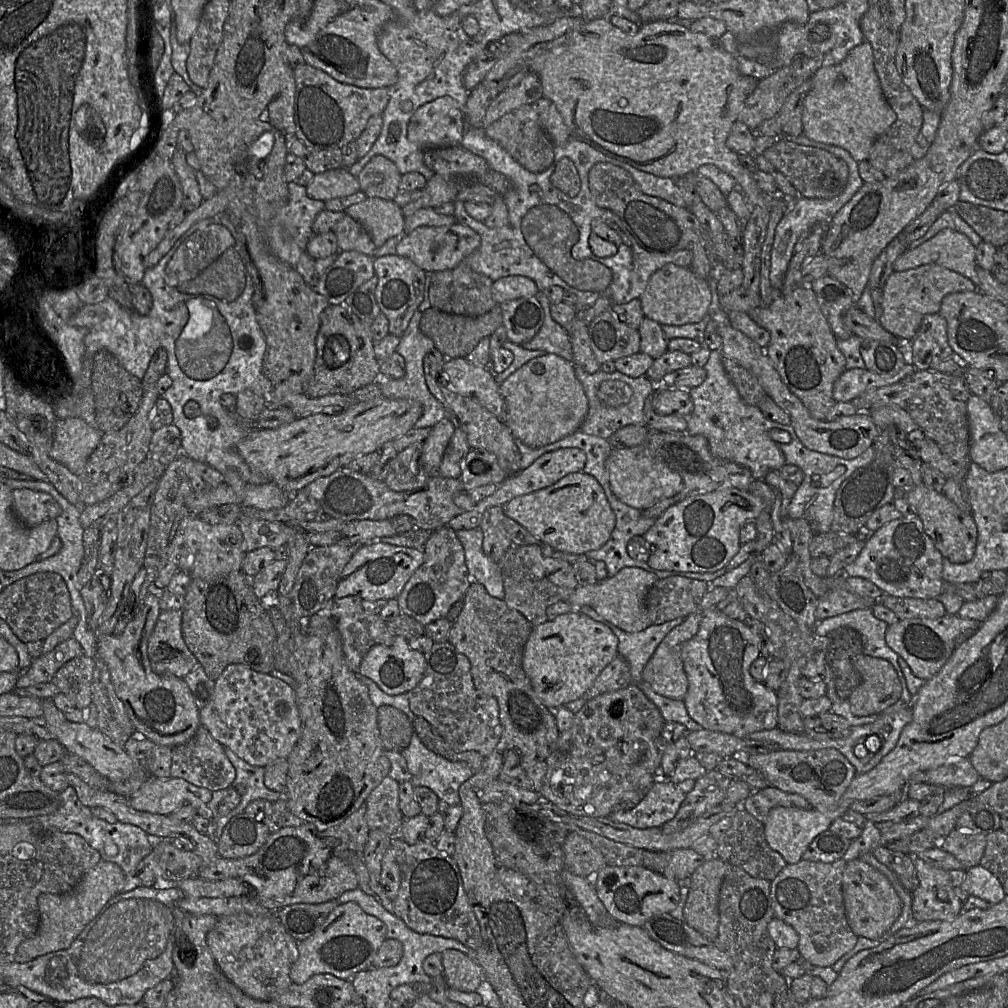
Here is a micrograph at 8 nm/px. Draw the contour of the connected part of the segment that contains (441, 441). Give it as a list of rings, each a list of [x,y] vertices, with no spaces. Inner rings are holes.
[[[443,419],[436,424],[423,442],[420,463],[430,475],[438,474],[444,452],[455,432],[456,426],[450,419]]]

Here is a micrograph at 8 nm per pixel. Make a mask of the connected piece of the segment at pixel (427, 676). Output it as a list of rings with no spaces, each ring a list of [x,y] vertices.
[[[435,643],[424,655],[425,673],[419,683],[405,693],[412,713],[425,719],[454,751],[476,751],[488,757],[502,735],[497,700],[475,688],[469,659],[451,643]]]

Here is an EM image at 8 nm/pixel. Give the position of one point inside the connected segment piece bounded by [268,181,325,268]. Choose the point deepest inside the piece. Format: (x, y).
(289, 231)

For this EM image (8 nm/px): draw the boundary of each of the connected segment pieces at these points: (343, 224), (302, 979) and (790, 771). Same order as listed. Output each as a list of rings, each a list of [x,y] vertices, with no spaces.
[[[348,215],[336,223],[333,233],[337,238],[339,251],[357,251],[374,256],[376,246],[363,226]]]
[[[356,902],[338,904],[312,936],[298,943],[299,957],[291,966],[290,978],[296,984],[303,984],[316,974],[332,974],[339,979],[350,980],[358,972],[371,967],[384,940],[386,940],[386,925],[380,919],[364,912]]]
[[[834,748],[808,751],[780,749],[769,753],[746,753],[743,757],[751,769],[763,774],[769,785],[799,794],[817,809],[834,807],[857,775],[855,767]]]

